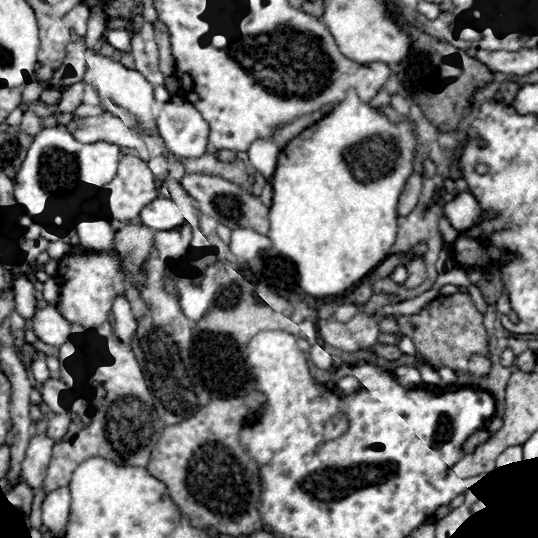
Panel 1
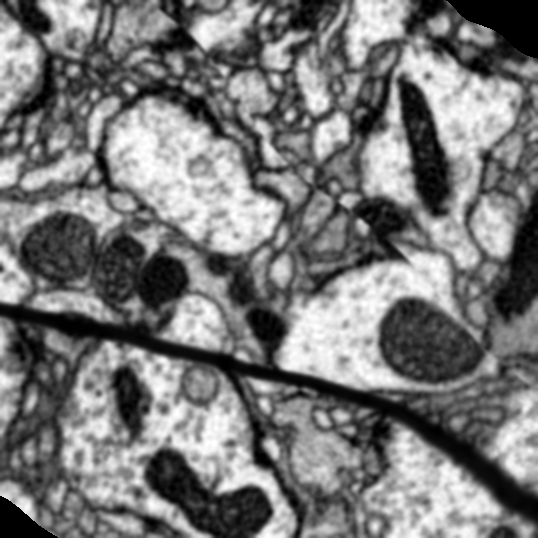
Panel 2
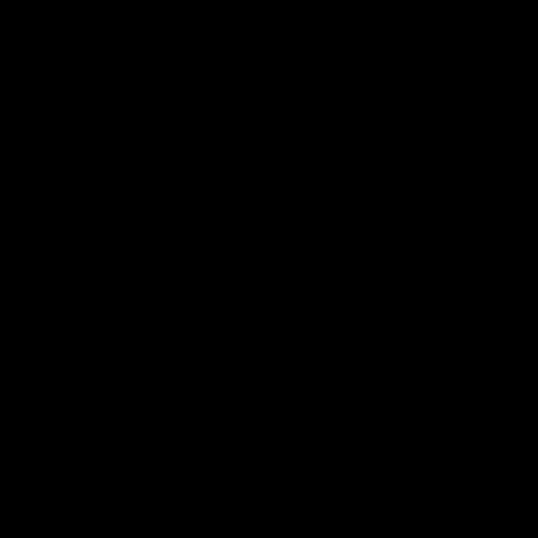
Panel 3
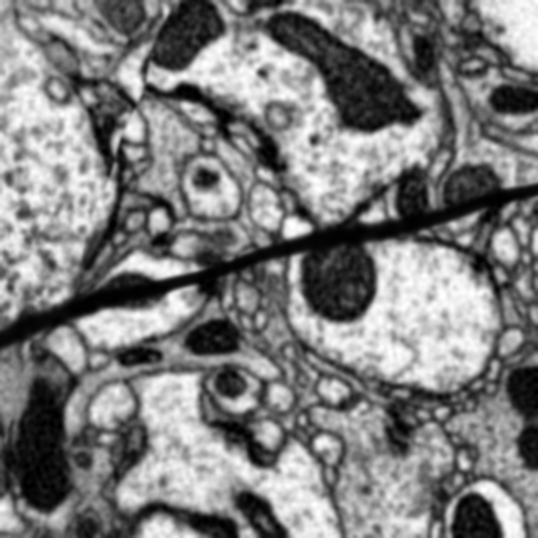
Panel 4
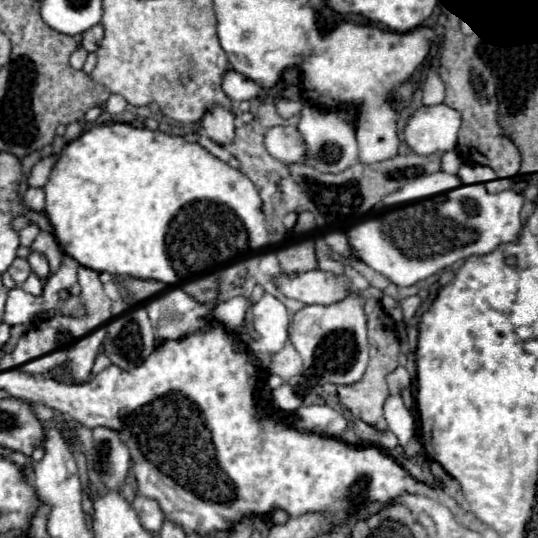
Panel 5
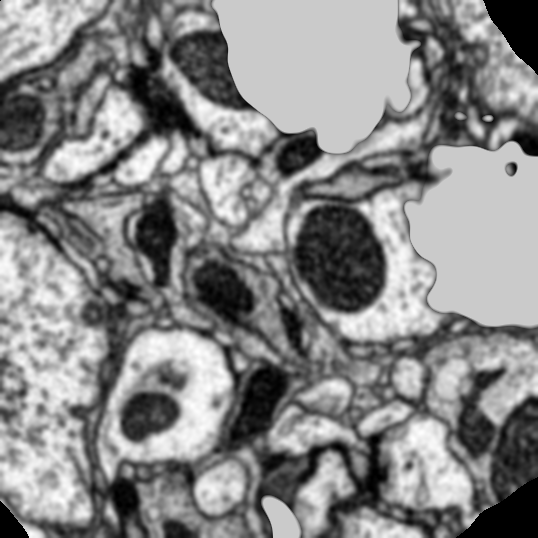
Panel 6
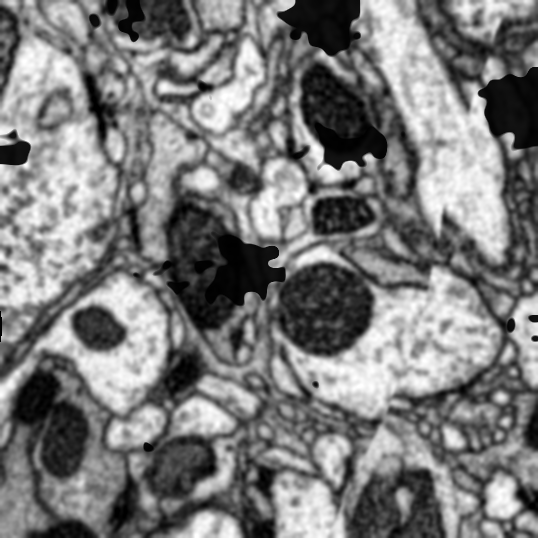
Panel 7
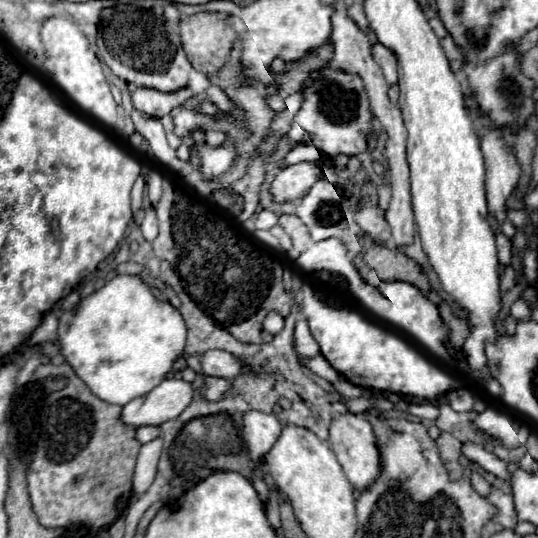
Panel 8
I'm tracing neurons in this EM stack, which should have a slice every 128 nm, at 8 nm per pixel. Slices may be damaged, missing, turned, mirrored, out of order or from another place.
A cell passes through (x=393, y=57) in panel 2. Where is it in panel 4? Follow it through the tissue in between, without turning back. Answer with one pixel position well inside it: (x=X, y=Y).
(x=271, y=437)

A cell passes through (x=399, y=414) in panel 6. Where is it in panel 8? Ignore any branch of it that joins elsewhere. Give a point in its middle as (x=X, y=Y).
(x=260, y=429)

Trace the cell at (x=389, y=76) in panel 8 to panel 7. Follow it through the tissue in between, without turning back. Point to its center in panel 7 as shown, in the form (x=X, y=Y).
(x=372, y=80)

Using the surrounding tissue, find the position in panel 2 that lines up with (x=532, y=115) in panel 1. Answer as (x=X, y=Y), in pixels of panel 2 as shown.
(x=536, y=462)

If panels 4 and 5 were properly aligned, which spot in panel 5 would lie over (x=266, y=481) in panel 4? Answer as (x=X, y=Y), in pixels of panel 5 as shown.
(x=289, y=49)

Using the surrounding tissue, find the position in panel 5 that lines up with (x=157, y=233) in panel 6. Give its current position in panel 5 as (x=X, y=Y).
(x=340, y=350)

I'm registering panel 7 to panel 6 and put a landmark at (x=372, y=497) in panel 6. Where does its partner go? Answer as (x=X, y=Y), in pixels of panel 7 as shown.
(x=245, y=526)

